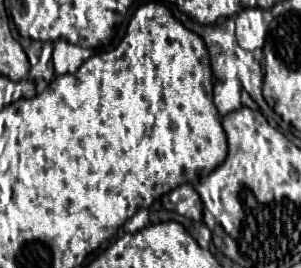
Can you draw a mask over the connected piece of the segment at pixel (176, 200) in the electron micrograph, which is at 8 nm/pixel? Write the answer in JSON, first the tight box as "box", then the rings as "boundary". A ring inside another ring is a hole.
{"box":[163,184,203,220],"boundary":[[[183,184],[163,196],[163,206],[191,220],[201,220],[203,216],[203,202],[191,184]]]}

